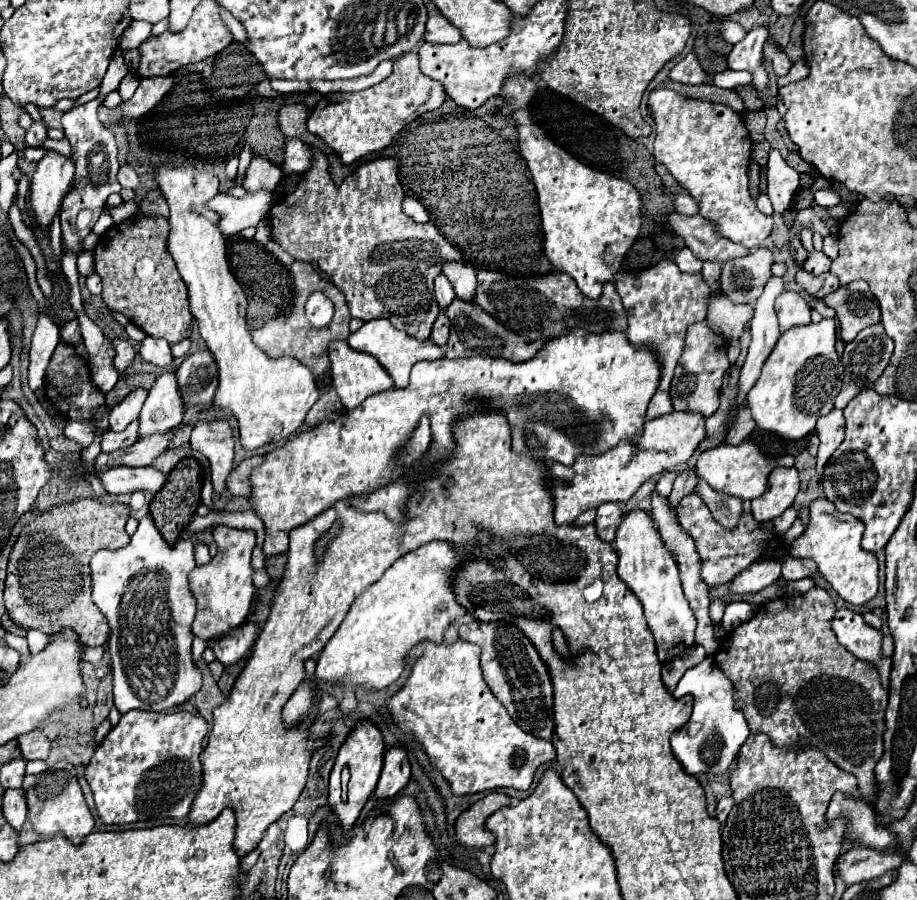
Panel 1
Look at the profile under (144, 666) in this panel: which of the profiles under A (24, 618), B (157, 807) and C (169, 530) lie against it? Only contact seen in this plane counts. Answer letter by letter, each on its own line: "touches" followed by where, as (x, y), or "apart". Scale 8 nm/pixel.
A: touches (91, 585)
B: touches (149, 710)
C: touches (160, 532)

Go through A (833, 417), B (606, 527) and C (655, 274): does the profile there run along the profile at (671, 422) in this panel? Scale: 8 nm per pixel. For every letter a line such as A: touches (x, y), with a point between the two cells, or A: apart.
A: apart
B: touches (608, 502)
C: touches (659, 416)

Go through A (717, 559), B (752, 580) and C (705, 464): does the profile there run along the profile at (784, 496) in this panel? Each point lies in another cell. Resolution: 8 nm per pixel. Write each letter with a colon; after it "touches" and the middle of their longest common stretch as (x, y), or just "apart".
A: touches (755, 518)
B: apart
C: touches (768, 478)

